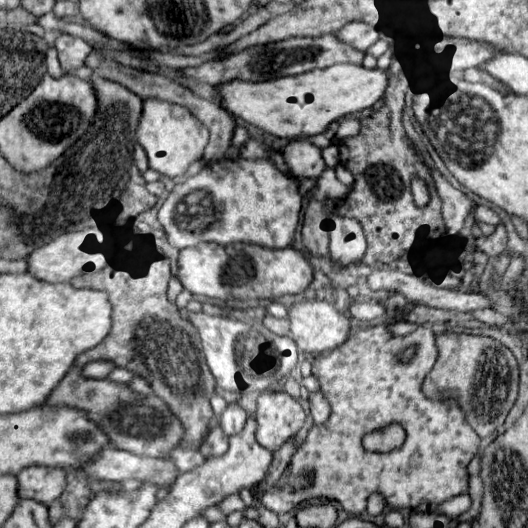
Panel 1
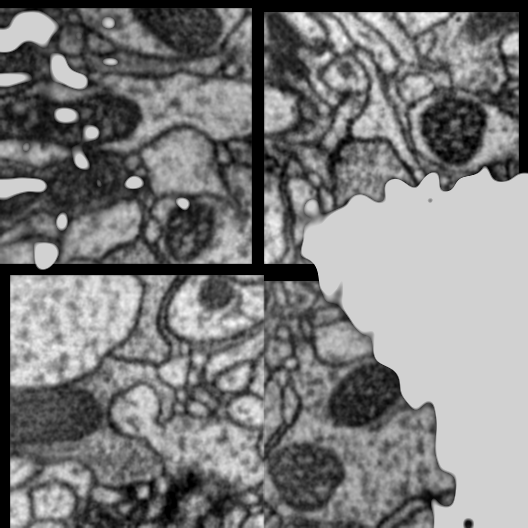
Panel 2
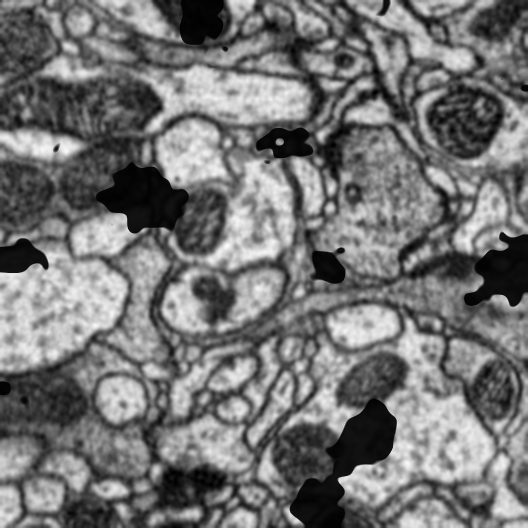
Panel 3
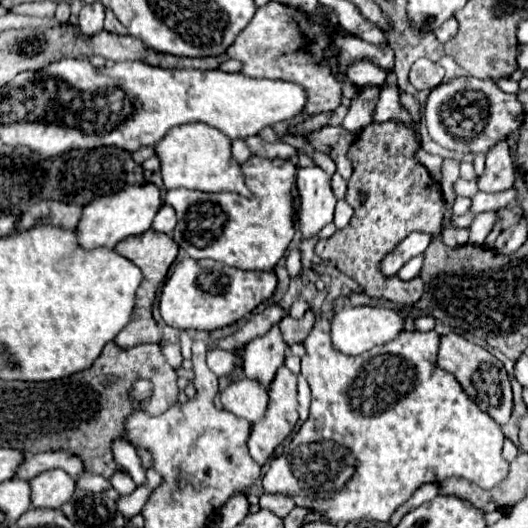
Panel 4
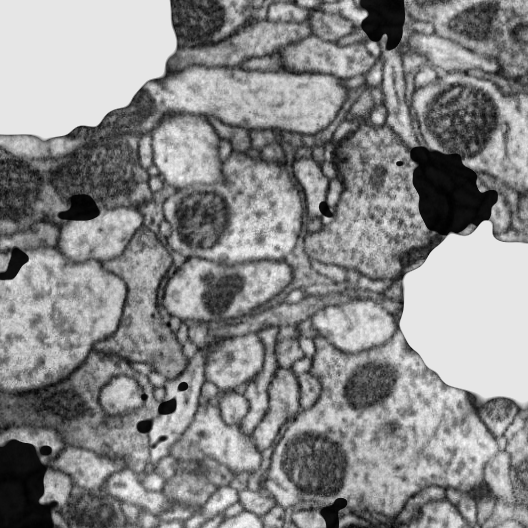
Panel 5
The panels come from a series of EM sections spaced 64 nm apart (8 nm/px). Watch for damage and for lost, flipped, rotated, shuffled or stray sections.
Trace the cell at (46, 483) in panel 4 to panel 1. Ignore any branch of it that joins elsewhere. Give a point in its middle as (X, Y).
(44, 484)

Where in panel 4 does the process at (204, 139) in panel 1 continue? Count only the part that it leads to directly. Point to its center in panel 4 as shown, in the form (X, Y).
(197, 158)

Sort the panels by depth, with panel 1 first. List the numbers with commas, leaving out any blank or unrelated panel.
1, 5, 3, 2, 4

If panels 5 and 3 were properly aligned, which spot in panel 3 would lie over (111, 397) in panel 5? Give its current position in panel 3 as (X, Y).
(109, 396)

